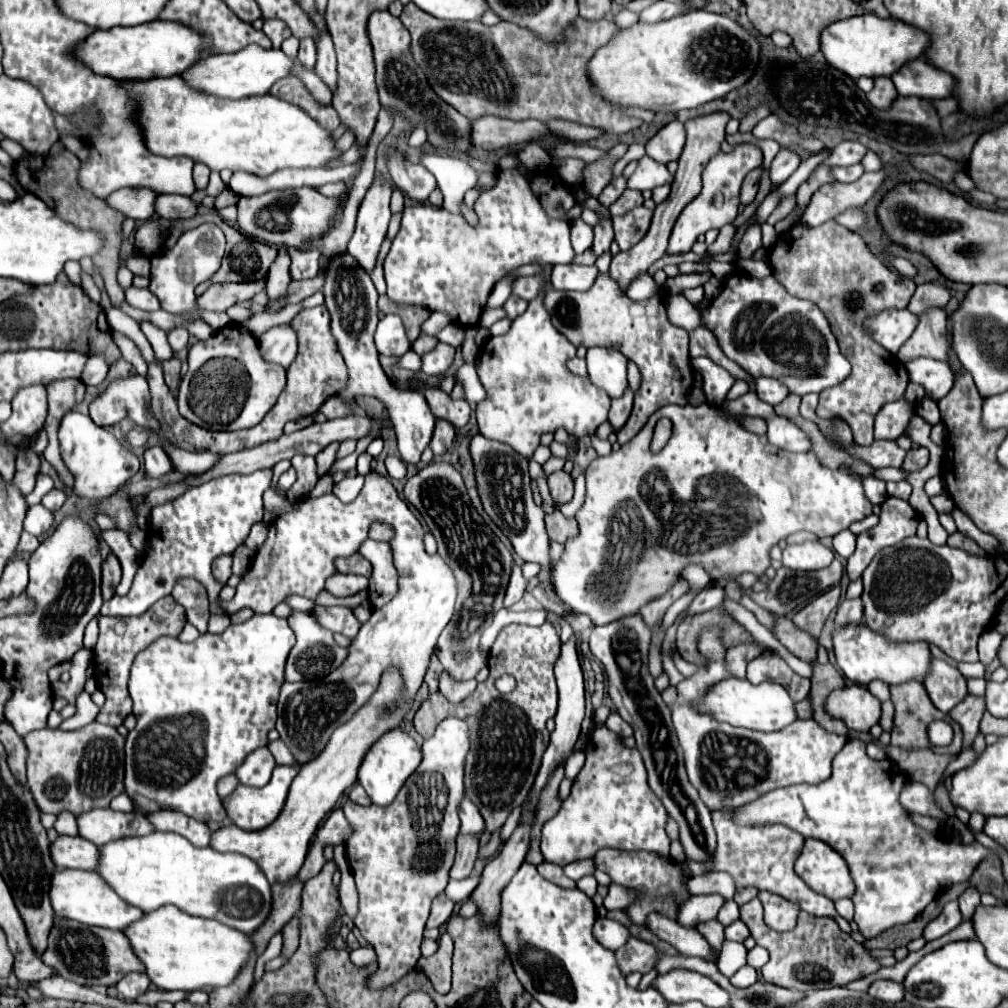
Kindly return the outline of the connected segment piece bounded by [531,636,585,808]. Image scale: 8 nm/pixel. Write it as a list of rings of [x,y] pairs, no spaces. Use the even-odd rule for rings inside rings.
[[[571,636],[565,644],[561,644],[561,654],[555,662],[555,680],[557,680],[557,688],[559,688],[559,708],[557,708],[557,714],[555,714],[555,730],[551,732],[551,742],[549,742],[545,754],[543,754],[543,764],[539,768],[539,774],[537,774],[537,780],[535,780],[535,786],[533,786],[533,798],[531,798],[533,808],[537,806],[541,788],[547,784],[547,778],[553,772],[553,768],[561,762],[561,758],[565,754],[571,754],[571,750],[573,750],[573,746],[579,738],[581,722],[583,722],[583,716],[585,716],[585,688],[583,688],[583,672],[581,672],[581,664],[579,664],[575,636]]]

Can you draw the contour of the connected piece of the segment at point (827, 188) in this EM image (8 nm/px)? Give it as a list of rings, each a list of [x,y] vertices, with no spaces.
[[[885,170],[863,174],[859,180],[843,184],[843,182],[831,182],[823,184],[813,196],[811,202],[801,216],[801,222],[805,226],[821,226],[827,220],[833,220],[841,212],[853,206],[863,206],[873,192],[881,186],[885,178]]]

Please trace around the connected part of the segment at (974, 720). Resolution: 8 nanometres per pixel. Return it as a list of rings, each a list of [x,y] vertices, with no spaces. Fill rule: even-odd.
[[[971,694],[949,712],[951,720],[955,720],[963,730],[963,746],[971,746],[975,742],[983,712],[985,712],[985,698],[975,698]]]

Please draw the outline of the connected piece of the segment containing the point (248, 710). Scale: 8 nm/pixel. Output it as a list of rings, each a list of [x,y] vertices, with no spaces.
[[[255,614],[243,624],[231,624],[225,632],[221,634],[201,634],[195,642],[181,642],[179,638],[157,638],[153,644],[149,644],[145,650],[141,650],[133,662],[131,668],[131,680],[129,680],[129,694],[133,698],[133,714],[137,718],[137,726],[127,734],[125,742],[125,792],[127,796],[141,806],[147,812],[157,812],[163,808],[173,808],[179,810],[199,822],[221,822],[225,820],[227,812],[217,796],[217,780],[235,772],[237,766],[245,760],[247,754],[251,754],[255,748],[267,746],[267,734],[269,730],[275,728],[277,720],[277,698],[279,698],[279,688],[285,682],[285,660],[289,656],[289,650],[293,648],[295,634],[289,628],[285,618],[277,618],[275,614]]]

